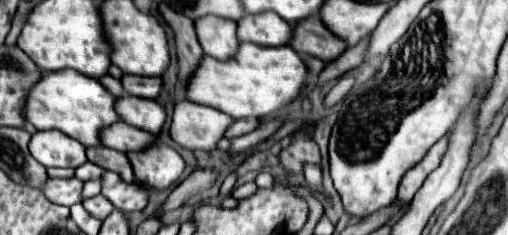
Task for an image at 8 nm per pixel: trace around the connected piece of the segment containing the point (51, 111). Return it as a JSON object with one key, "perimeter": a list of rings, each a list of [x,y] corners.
{"perimeter":[[[75,69],[51,71],[43,73],[41,81],[33,85],[33,93],[29,93],[29,101],[25,101],[25,119],[35,125],[37,131],[57,129],[85,147],[99,145],[99,129],[121,121],[113,109],[115,97],[97,81]]]}

